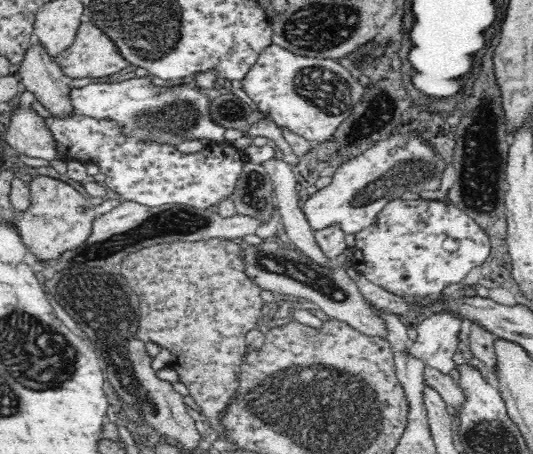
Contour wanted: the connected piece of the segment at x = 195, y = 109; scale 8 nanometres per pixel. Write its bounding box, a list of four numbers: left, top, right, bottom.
[68,78,224,144]

